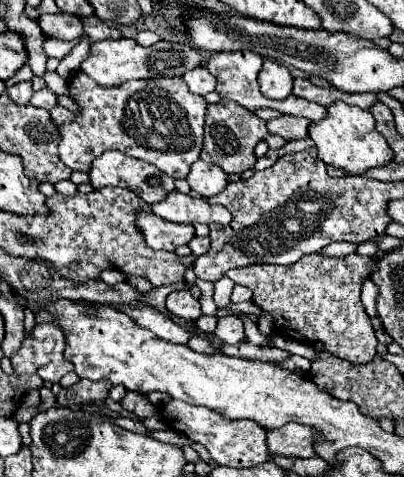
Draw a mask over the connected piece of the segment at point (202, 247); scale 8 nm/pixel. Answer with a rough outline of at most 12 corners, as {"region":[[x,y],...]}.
{"region":[[195,236],[187,246],[195,256],[209,250],[209,238]]}

